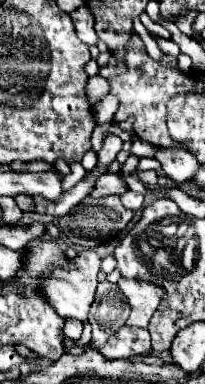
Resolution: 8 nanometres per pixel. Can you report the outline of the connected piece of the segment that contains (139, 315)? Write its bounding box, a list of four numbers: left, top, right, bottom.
[118,278,164,328]

